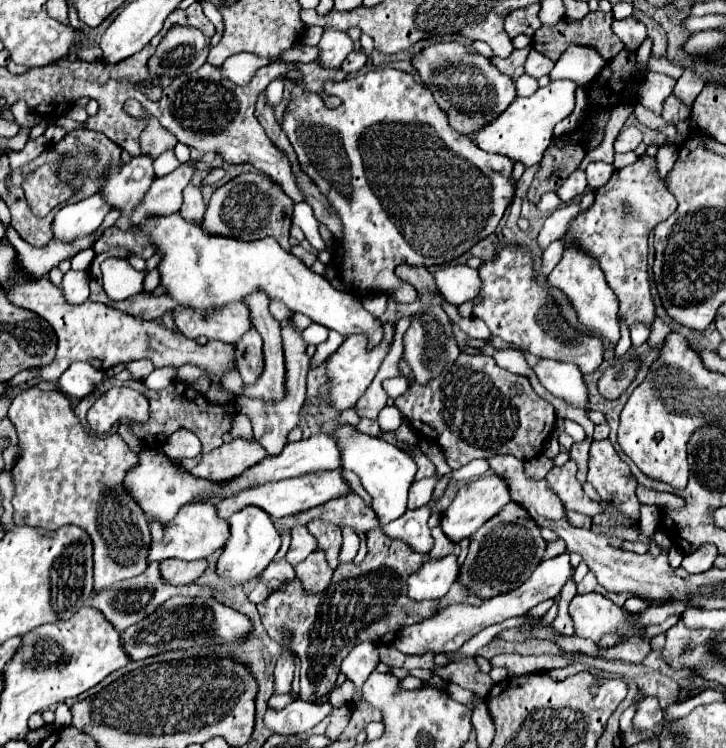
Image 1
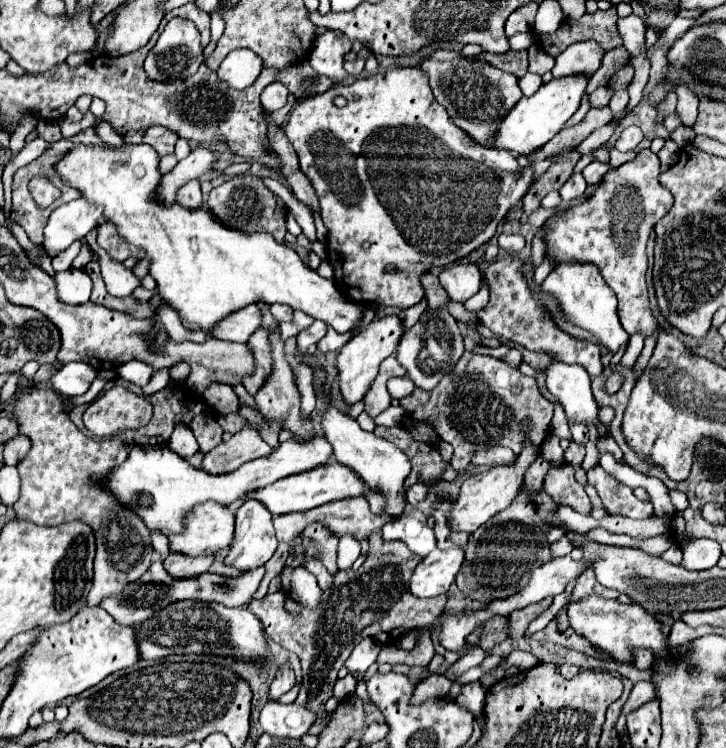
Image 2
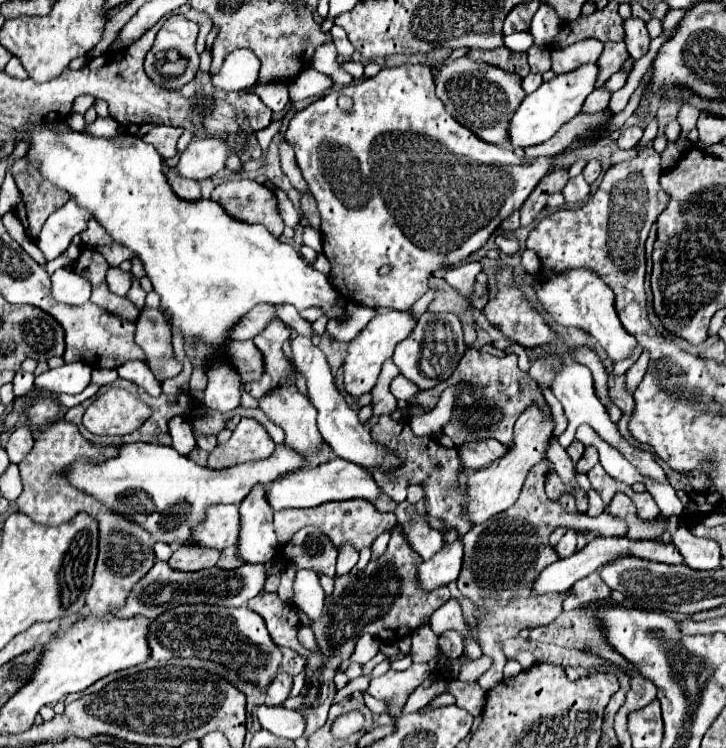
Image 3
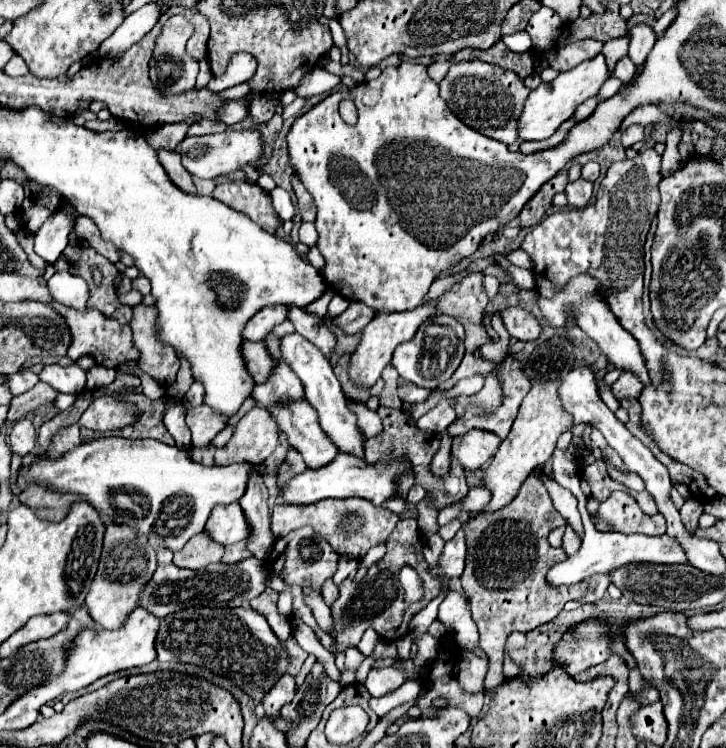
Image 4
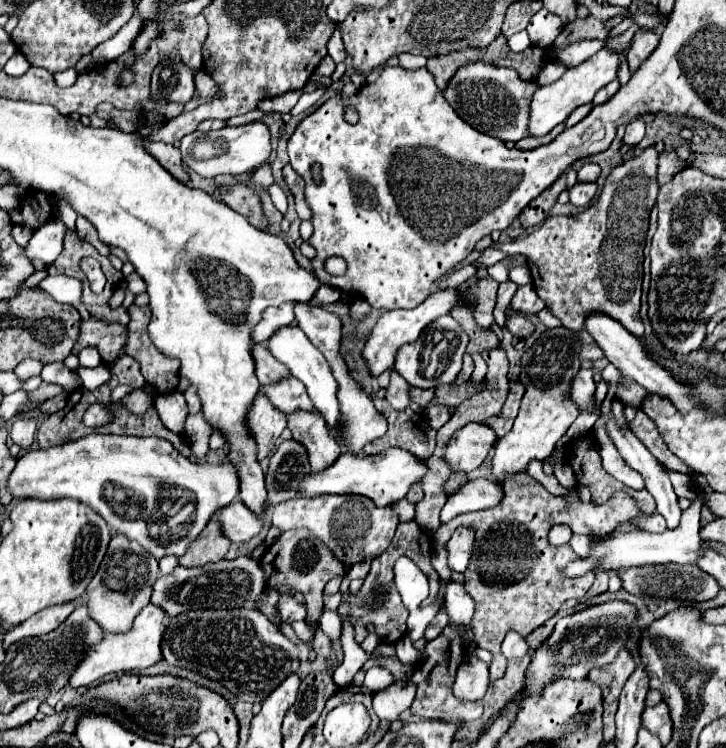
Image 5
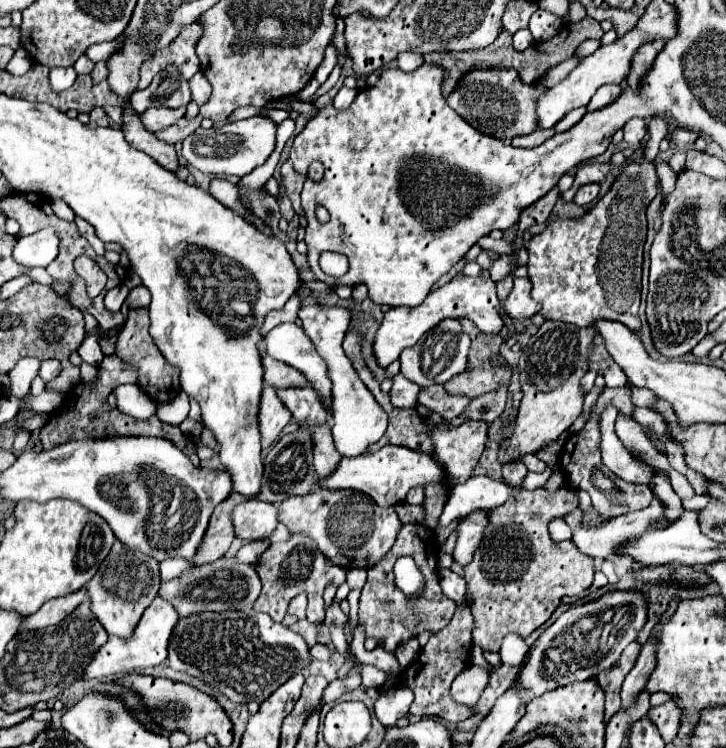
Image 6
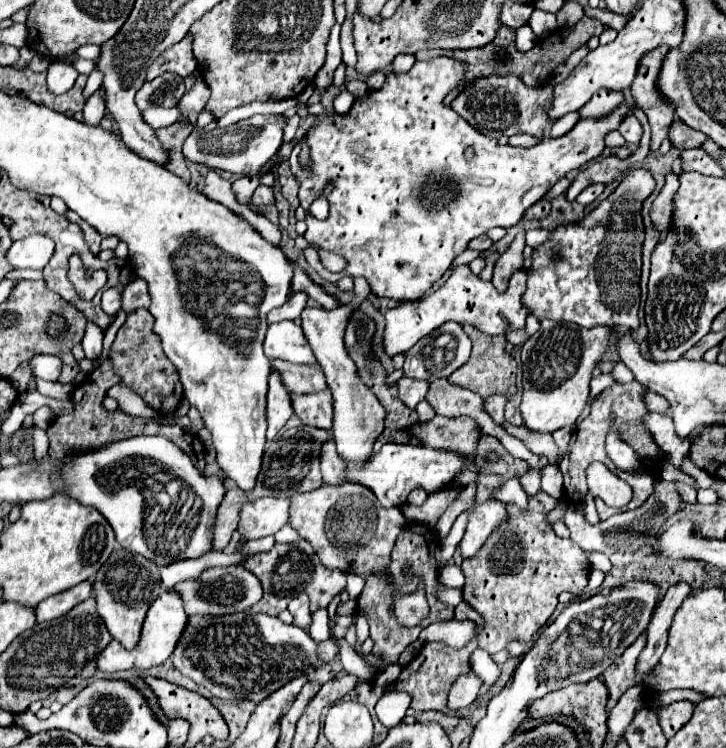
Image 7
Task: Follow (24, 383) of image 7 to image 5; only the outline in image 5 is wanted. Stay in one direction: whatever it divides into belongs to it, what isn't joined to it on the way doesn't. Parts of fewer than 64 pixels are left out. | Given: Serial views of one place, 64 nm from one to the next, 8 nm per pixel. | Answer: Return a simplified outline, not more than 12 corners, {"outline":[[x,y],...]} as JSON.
{"outline":[[27,358],[13,370],[22,382],[40,375],[42,362]]}

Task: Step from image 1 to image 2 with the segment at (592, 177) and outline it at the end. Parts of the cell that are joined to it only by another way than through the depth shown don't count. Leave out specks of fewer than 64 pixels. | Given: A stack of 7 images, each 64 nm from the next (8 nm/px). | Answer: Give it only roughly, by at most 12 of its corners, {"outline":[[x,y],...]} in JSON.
{"outline":[[594,160],[582,174],[588,184],[598,184],[608,164]]}

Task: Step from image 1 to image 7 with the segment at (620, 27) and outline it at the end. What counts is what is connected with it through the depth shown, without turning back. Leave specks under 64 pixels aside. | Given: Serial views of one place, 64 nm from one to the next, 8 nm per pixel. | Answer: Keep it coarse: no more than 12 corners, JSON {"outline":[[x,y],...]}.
{"outline":[[668,46],[640,62],[632,96],[652,128],[650,150],[658,150],[674,120],[672,102],[656,80]]}

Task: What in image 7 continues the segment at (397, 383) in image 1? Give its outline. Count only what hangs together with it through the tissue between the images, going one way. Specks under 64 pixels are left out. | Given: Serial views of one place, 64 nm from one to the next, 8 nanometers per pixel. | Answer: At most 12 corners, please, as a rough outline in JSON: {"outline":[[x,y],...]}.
{"outline":[[448,378],[432,382],[426,400],[442,416],[470,416],[513,457],[539,470],[532,453],[488,416],[476,392]]}

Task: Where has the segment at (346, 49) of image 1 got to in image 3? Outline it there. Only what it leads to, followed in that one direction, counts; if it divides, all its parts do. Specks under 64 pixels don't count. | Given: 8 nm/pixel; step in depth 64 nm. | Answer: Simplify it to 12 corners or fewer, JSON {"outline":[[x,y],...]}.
{"outline":[[332,42],[316,50],[312,68],[334,84],[348,86],[352,76],[340,68]]}

